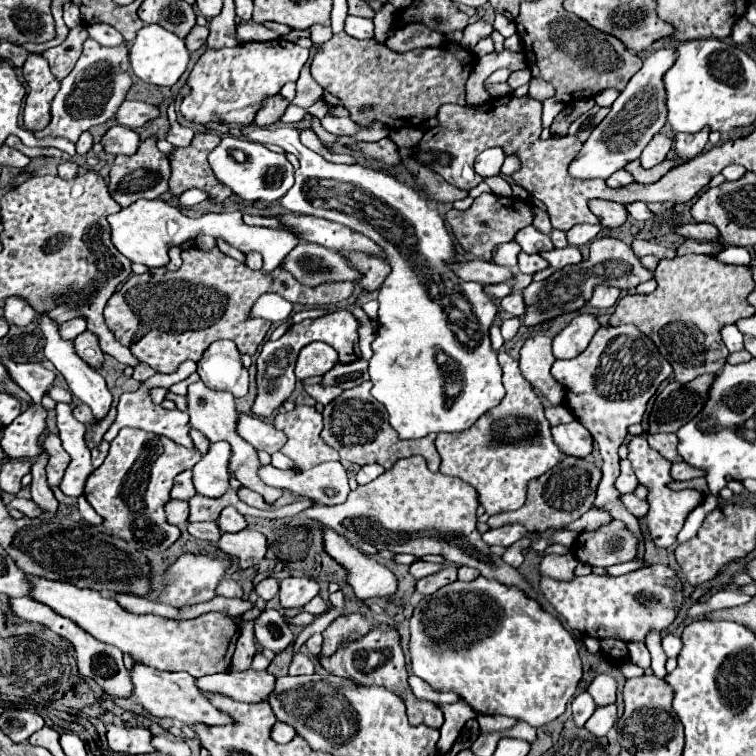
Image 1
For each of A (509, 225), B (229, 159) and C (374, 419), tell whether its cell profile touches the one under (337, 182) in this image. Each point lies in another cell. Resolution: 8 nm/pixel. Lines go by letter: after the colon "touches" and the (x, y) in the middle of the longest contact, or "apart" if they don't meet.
A: touches (449, 230)
B: touches (289, 188)
C: touches (388, 418)

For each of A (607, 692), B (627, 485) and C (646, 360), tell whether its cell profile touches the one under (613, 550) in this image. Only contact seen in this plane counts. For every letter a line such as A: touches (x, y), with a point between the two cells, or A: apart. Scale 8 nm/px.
A: apart
B: apart
C: touches (627, 528)

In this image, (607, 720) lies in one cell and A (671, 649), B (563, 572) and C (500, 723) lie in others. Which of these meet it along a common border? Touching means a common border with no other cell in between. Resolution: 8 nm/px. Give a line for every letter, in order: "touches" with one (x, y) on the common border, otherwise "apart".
A: apart
B: apart
C: apart

